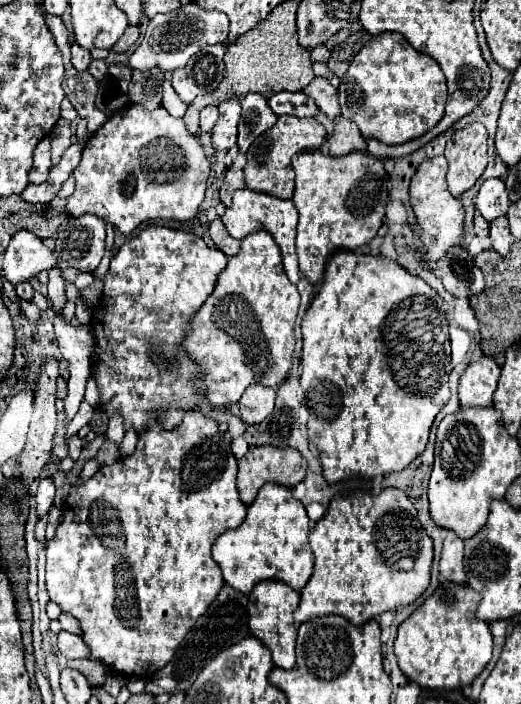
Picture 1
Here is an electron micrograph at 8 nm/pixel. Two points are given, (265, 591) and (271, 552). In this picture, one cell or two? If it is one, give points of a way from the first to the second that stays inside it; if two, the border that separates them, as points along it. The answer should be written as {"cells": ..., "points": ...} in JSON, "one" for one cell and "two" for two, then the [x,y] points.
{"cells":"two","points":[[249,595],[254,586],[264,580],[286,582],[288,586],[291,586],[300,593]]}

